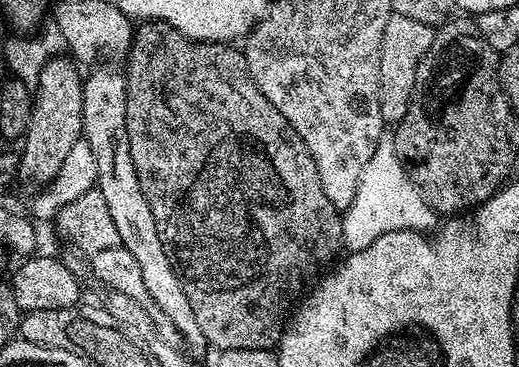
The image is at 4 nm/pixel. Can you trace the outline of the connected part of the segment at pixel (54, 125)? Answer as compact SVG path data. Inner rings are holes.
M69 56L54 57L38 76L38 84L33 86L32 119L28 131L20 145L20 177L26 181L35 181L35 186L45 187L60 171L64 158L72 152L72 147L83 140L82 98L83 74L79 66Z

